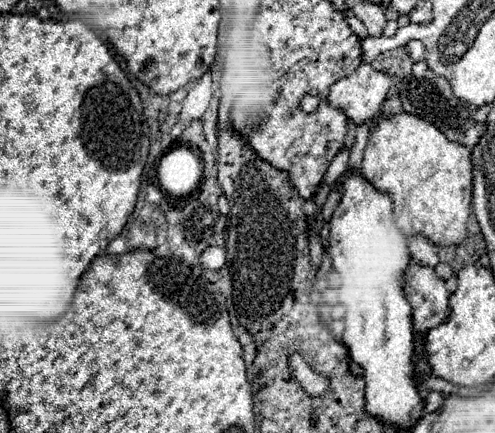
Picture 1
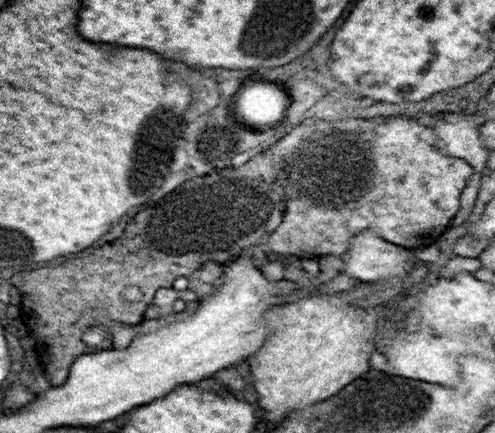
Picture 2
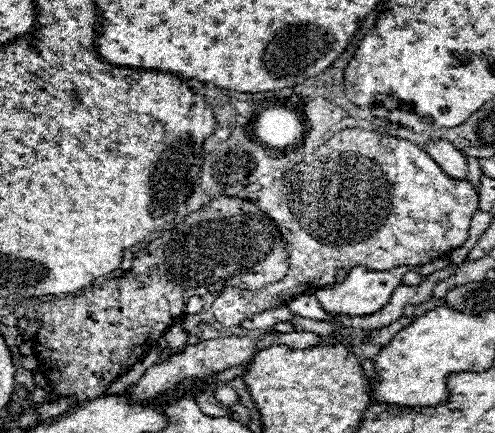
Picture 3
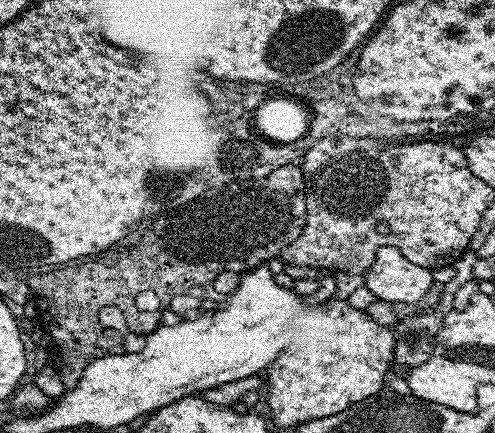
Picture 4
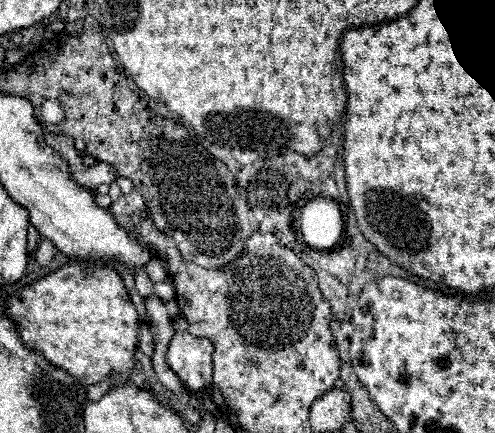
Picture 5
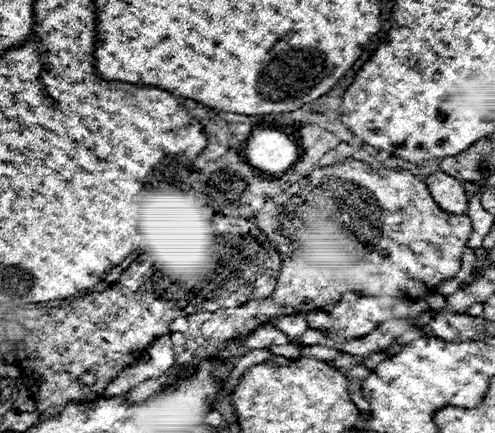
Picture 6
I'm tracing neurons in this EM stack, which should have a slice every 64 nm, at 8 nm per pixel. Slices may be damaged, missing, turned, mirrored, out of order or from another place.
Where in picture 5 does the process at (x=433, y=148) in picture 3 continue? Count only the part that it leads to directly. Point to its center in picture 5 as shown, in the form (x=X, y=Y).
(x=329, y=413)

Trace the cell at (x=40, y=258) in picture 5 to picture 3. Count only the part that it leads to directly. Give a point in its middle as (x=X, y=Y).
(x=226, y=396)

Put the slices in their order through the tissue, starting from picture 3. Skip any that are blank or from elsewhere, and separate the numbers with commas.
3, 6, 5, 2, 4, 1

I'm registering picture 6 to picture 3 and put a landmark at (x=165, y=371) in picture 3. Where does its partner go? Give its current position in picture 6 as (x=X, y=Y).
(x=147, y=386)

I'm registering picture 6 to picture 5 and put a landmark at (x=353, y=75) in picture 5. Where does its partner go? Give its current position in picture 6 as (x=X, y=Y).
(x=138, y=77)

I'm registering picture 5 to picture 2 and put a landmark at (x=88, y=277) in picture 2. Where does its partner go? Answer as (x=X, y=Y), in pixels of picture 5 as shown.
(x=109, y=93)

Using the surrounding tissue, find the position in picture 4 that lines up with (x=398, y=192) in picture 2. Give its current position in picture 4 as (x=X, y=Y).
(x=418, y=211)

